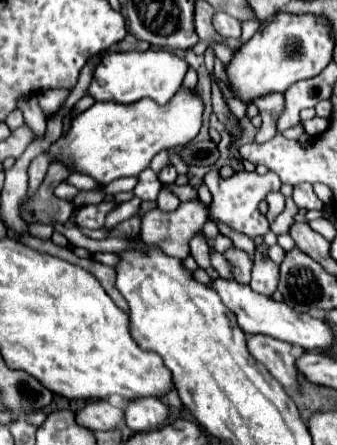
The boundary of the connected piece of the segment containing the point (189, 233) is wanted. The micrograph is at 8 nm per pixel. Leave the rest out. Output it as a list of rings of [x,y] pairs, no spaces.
[[[192,199],[192,201],[180,203],[178,209],[174,209],[174,211],[160,211],[160,209],[148,211],[142,219],[140,237],[144,243],[160,245],[164,249],[164,253],[168,253],[172,257],[186,259],[186,257],[190,257],[190,245],[188,245],[190,239],[194,237],[196,231],[200,231],[204,227],[206,221],[208,221],[208,207],[200,199]]]

